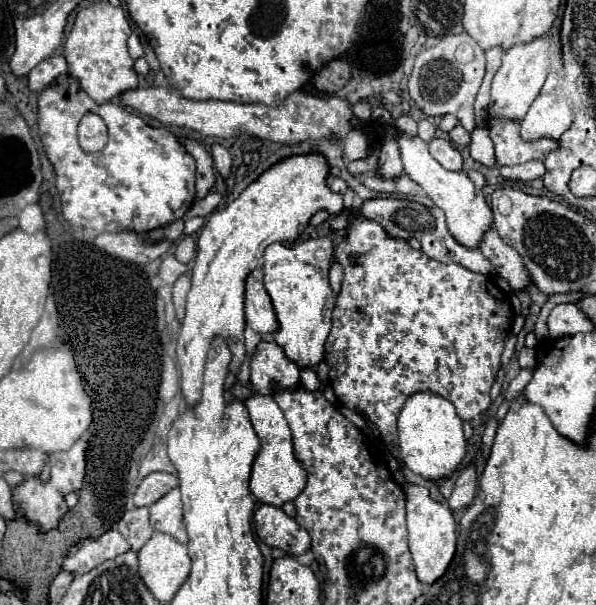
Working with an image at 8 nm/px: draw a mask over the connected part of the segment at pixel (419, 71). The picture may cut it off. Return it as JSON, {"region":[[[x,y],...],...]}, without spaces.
{"region":[[[465,32],[457,36],[445,36],[437,46],[417,54],[415,68],[409,78],[409,94],[425,114],[429,116],[453,114],[459,118],[463,128],[471,132],[475,128],[473,102],[481,86],[483,74],[485,74],[485,52],[481,50],[481,46]]]}

